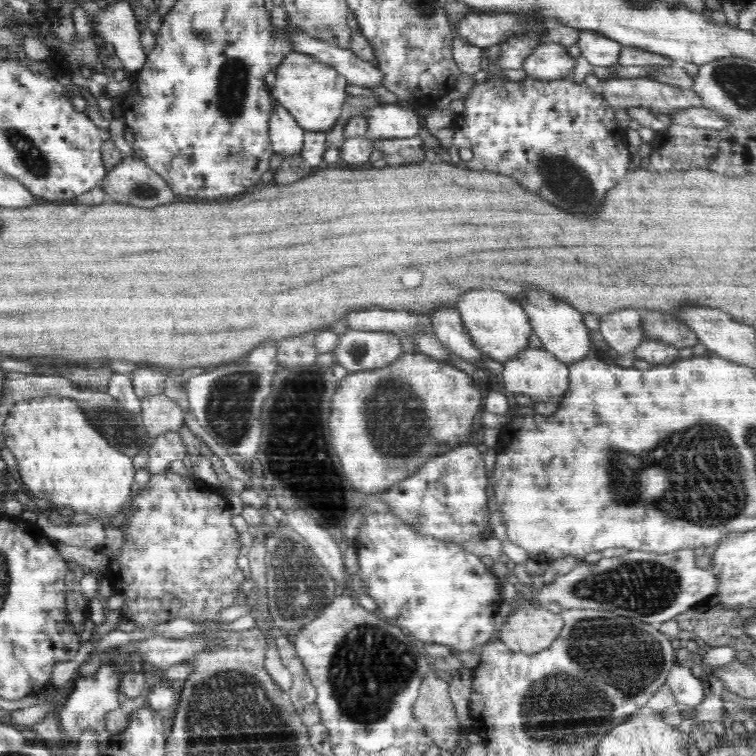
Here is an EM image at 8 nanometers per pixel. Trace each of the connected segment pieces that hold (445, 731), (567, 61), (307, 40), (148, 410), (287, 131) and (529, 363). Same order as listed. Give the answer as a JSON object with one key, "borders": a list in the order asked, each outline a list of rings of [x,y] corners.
{"borders":[[[[428,672],[420,686],[419,696],[414,703],[414,716],[425,728],[438,748],[456,752],[460,743],[459,720],[449,697],[449,682]]],[[[543,41],[532,54],[524,60],[527,75],[538,80],[564,79],[572,77],[577,62],[566,50],[566,47]]],[[[288,23],[288,37],[292,41],[292,53],[312,56],[320,63],[332,66],[353,86],[372,88],[382,84],[383,74],[379,66],[364,61],[354,55],[352,50],[345,50],[328,42],[316,40],[294,29]]],[[[158,394],[140,399],[141,415],[148,434],[156,437],[168,431],[178,431],[184,425],[182,408],[166,395]]],[[[278,103],[272,107],[269,118],[269,137],[278,154],[294,156],[302,150],[305,130],[295,121],[288,109]]],[[[526,348],[503,363],[504,388],[507,394],[522,393],[534,401],[558,401],[569,387],[569,368],[544,348]]]]}

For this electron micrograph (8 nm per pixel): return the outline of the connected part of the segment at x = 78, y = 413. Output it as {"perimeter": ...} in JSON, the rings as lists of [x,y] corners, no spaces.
{"perimeter":[[[44,396],[14,402],[4,422],[5,446],[17,460],[18,479],[22,488],[41,505],[52,503],[54,507],[70,509],[75,514],[88,514],[90,520],[110,524],[112,518],[120,515],[128,502],[134,484],[136,469],[132,454],[112,448],[90,422],[73,398]]]}

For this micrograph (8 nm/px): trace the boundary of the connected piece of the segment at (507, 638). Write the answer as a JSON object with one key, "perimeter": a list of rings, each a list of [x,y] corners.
{"perimeter":[[[523,602],[517,604],[505,620],[500,621],[496,631],[496,639],[504,642],[512,652],[520,652],[526,655],[537,654],[552,645],[552,642],[558,638],[564,623],[563,618],[558,613],[549,611],[547,606],[542,607]]]}

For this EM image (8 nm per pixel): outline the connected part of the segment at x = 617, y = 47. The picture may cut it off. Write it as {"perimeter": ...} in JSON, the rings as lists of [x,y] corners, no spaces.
{"perimeter":[[[580,31],[578,47],[581,56],[594,67],[614,66],[620,58],[621,44],[592,31]]]}

